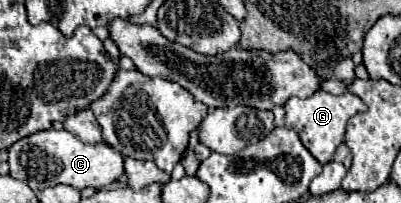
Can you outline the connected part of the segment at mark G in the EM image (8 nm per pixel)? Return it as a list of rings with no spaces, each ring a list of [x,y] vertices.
[[[319,90],[309,98],[289,98],[287,100],[285,126],[299,134],[303,146],[311,152],[311,156],[315,156],[315,160],[319,160],[319,164],[327,164],[333,160],[337,146],[343,142],[347,120],[359,112],[365,112],[365,110],[367,110],[365,102],[355,94],[333,96],[329,92]]]

